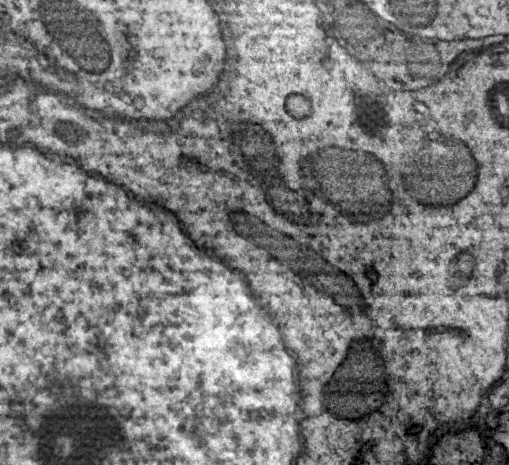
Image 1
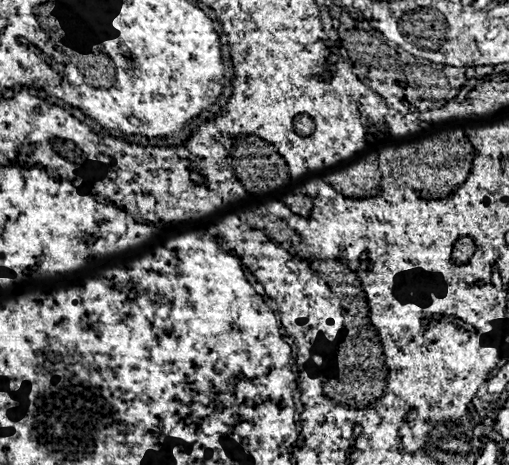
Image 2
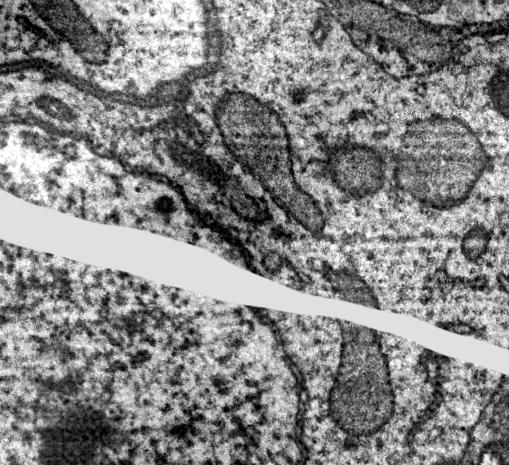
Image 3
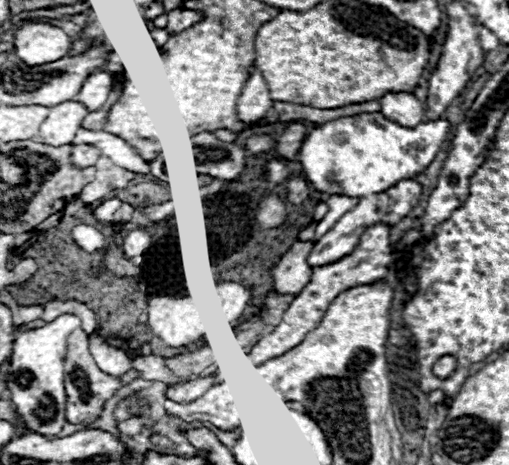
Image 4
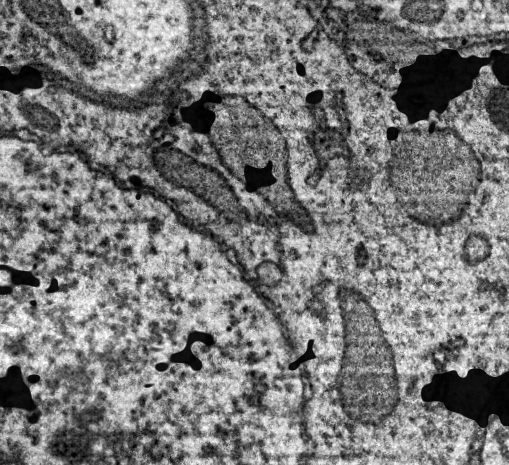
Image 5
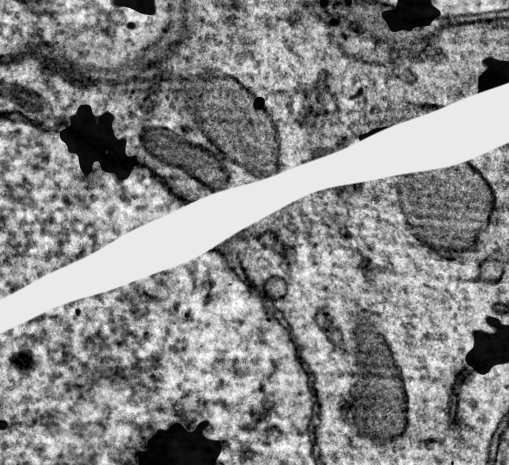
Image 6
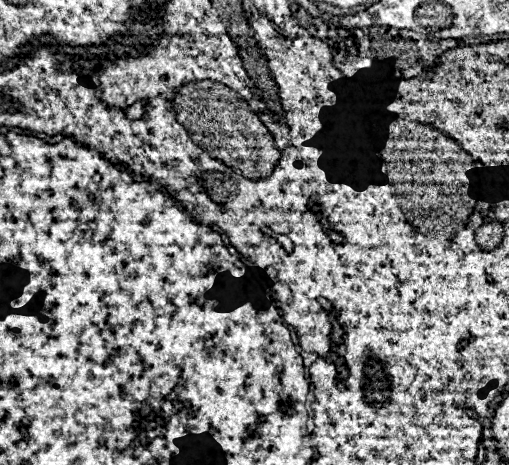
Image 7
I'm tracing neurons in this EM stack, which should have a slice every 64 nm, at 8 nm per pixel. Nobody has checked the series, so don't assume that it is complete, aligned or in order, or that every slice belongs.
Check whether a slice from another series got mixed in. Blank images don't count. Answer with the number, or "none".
4

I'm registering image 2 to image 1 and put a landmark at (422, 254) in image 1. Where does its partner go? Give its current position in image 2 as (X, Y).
(418, 241)

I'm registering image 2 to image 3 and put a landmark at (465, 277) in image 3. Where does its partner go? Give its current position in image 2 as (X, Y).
(458, 275)

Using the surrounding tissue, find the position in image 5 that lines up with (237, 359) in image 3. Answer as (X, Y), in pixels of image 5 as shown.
(240, 348)

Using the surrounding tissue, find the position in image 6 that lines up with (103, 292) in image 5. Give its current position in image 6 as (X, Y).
(111, 308)

